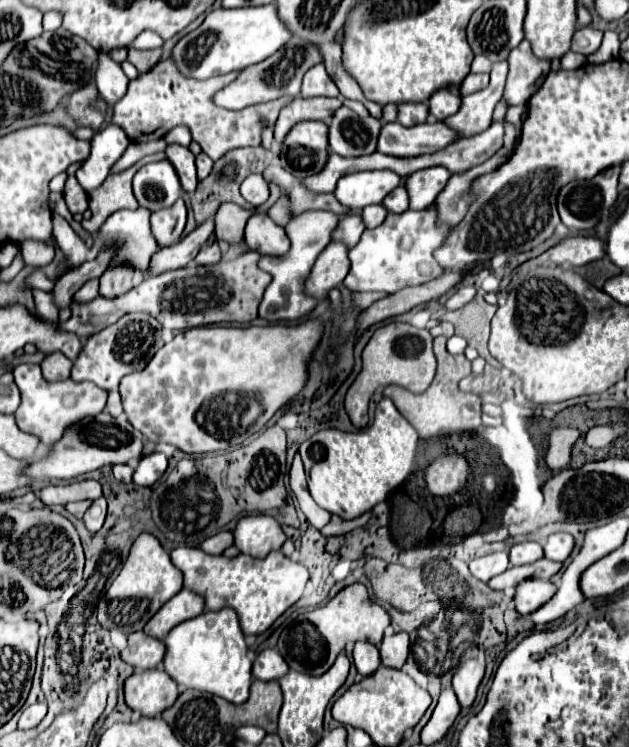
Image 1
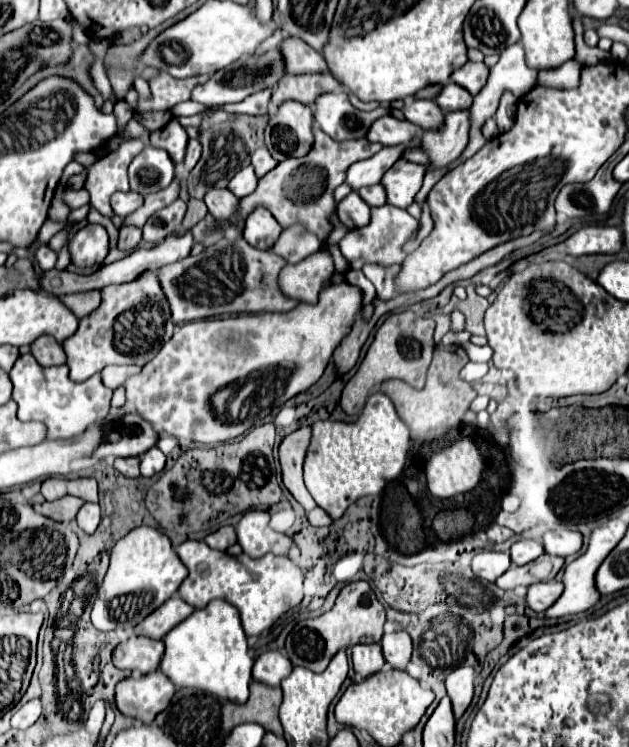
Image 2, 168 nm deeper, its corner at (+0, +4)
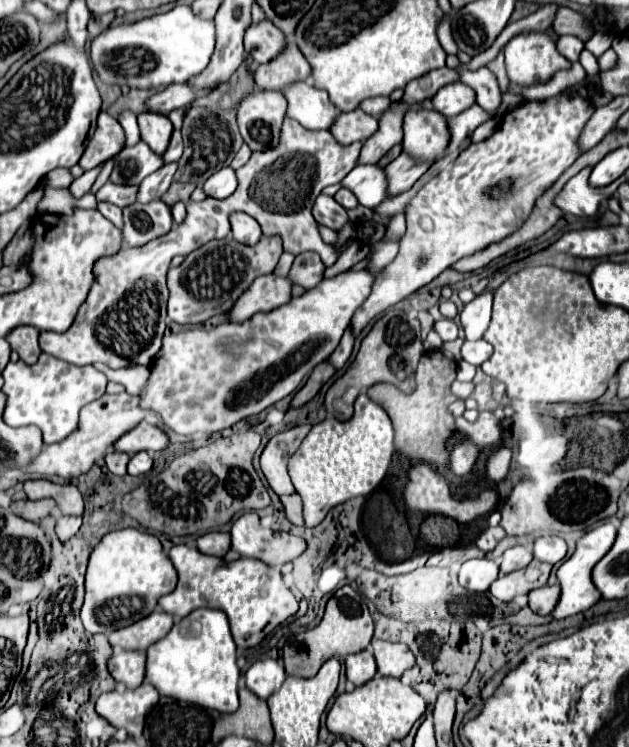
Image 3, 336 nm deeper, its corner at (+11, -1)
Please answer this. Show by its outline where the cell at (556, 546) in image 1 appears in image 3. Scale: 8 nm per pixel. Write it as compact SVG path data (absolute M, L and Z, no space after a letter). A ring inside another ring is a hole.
M542 536L542 538L536 538L534 542L534 558L540 562L556 564L564 560L566 552L568 552L568 546L560 536Z

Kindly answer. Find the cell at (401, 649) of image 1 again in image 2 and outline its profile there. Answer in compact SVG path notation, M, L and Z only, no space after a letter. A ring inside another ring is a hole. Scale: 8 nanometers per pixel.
M397 631L391 635L383 635L381 645L383 645L385 661L393 669L405 669L407 667L407 663L411 661L411 653L413 653L413 643L411 643L409 633Z

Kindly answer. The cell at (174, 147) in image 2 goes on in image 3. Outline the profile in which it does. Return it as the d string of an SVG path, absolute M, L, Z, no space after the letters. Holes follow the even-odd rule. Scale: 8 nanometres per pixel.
M142 112L138 114L138 126L142 140L158 154L162 156L168 150L170 136L172 136L172 122L164 114L156 112Z

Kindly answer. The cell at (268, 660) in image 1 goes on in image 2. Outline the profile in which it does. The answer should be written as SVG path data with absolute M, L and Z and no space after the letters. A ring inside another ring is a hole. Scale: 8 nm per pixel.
M267 651L255 661L253 679L269 687L279 687L281 679L285 679L291 669L293 665L287 657L283 657L279 651Z

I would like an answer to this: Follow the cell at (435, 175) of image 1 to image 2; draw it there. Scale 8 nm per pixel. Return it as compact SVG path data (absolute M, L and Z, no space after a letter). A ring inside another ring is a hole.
M399 159L389 171L385 171L385 175L379 181L385 187L387 203L407 209L413 203L415 193L421 189L423 175L425 175L423 165Z

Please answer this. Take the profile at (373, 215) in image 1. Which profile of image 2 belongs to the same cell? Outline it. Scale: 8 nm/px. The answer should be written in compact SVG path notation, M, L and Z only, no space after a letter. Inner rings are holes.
M353 191L343 201L337 203L337 217L349 229L363 227L371 219L369 217L369 205L363 199L359 199L359 195Z

